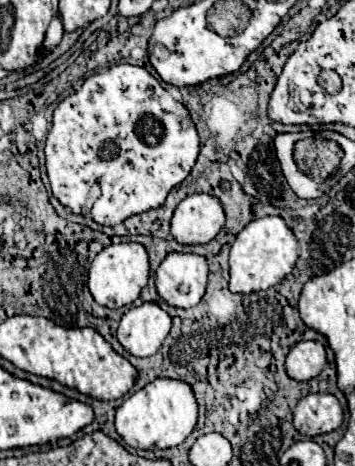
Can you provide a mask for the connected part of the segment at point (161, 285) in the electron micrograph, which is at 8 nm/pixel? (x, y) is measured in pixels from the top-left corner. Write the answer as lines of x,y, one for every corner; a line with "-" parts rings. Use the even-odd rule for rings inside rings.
170,253
156,269
156,289
166,305
190,309
202,299
206,277
208,263
204,257

